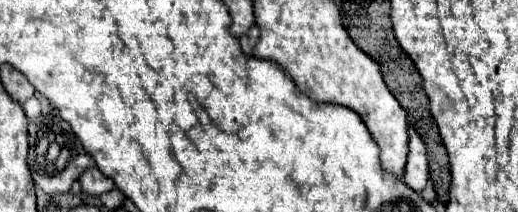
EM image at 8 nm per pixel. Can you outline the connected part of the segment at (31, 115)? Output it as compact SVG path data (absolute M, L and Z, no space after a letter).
M38 97L28 99L22 107L24 107L24 113L26 113L26 117L28 117L30 121L36 119L36 117L40 117L40 101L38 101Z

